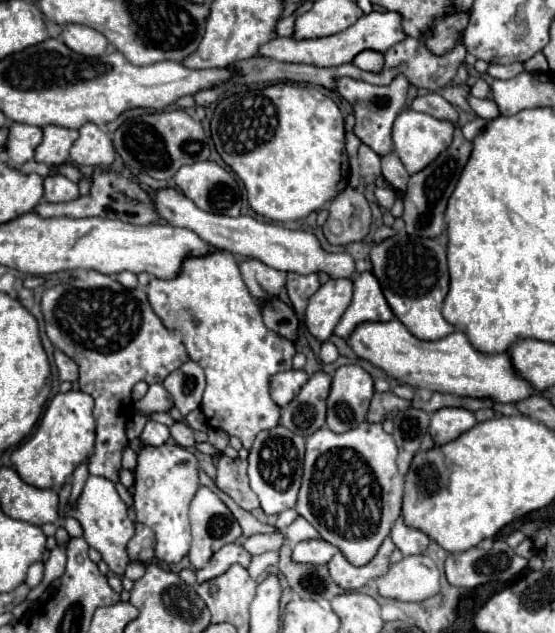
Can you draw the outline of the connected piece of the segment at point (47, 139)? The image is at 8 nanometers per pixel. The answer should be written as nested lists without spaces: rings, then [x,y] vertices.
[[[46,125],[42,131],[44,131],[44,139],[36,147],[34,161],[46,165],[60,165],[68,161],[68,151],[72,143],[78,139],[78,131],[60,125]]]

